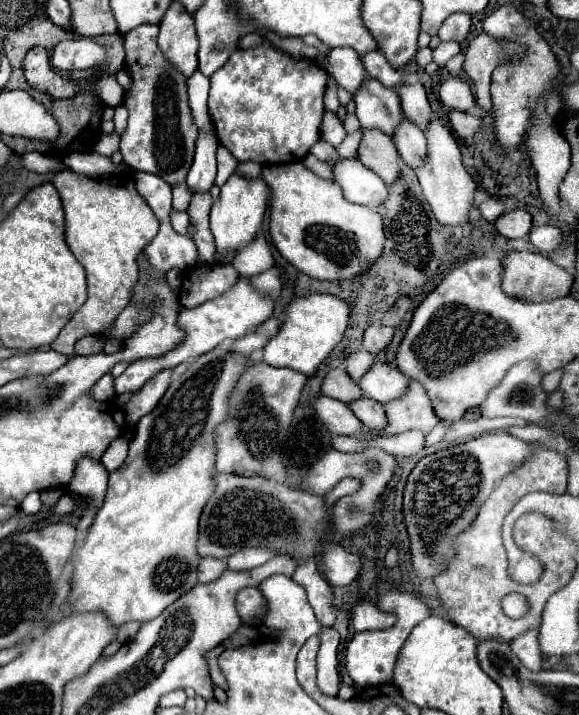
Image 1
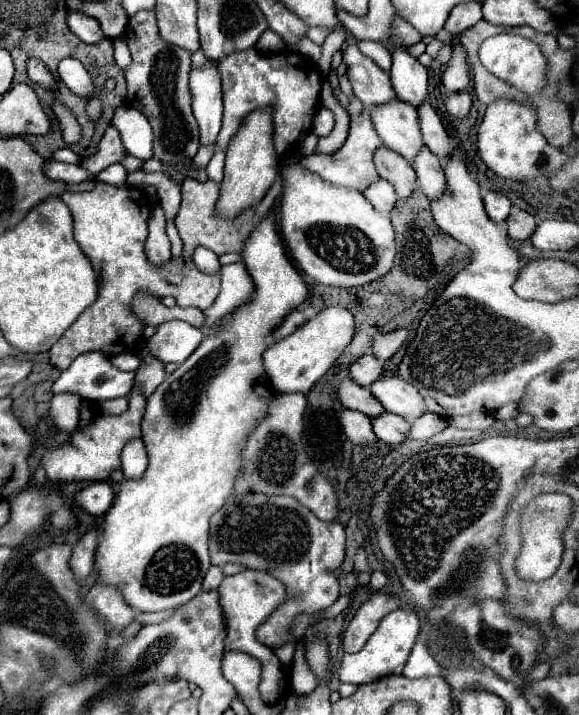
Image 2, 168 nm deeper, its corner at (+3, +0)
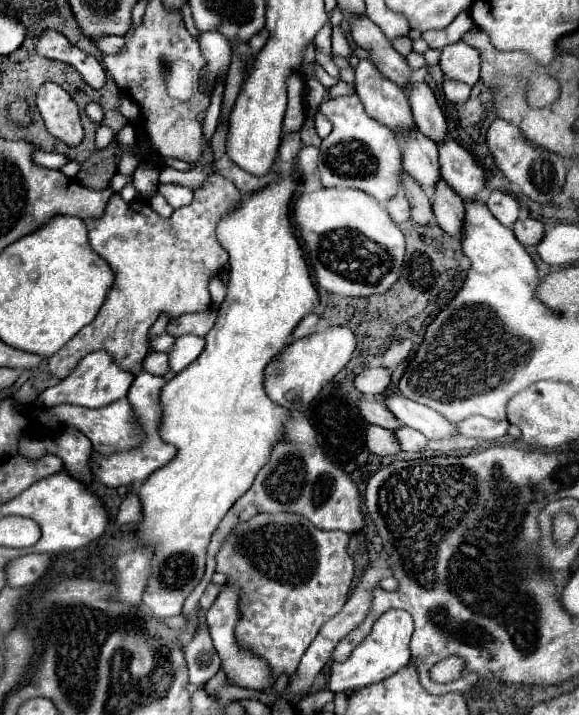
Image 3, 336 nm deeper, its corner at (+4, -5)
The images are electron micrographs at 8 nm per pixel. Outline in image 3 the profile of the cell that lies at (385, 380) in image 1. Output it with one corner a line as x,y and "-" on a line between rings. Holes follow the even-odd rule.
392,393
382,399
382,405
390,409
390,413
402,421
404,425
420,431
426,435
426,439
444,439
450,435
456,435
456,429
450,421
446,421
438,411
416,403
400,393

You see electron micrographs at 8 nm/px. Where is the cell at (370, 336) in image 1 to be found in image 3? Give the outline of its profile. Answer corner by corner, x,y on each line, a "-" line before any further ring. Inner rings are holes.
402,339
402,341
392,341
390,343
390,347
386,349
386,353
380,357
380,363
384,365
384,367
396,367
398,363
402,363
408,355
410,355
410,351
412,351
412,339

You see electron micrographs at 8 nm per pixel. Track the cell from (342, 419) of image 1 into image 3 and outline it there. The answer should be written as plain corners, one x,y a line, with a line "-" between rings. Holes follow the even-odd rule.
368,425
364,429
364,441
366,441
366,447
376,453
376,455
396,455
400,451
396,439
392,439
394,433
388,431
388,429
382,429
382,427
376,427
376,425

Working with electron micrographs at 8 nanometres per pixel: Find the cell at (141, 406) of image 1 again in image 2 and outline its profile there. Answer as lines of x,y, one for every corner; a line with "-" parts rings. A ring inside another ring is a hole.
143,346
139,352
137,352
141,358
143,358
143,366
137,370
137,384
141,386
143,394
145,396
151,396
153,390
165,380
165,364
157,358
153,358
147,348

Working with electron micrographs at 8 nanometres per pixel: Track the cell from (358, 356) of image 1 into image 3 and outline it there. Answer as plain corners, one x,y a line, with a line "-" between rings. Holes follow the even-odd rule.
366,367
354,377
356,389
368,397
384,393
388,383
390,383
390,371
384,367

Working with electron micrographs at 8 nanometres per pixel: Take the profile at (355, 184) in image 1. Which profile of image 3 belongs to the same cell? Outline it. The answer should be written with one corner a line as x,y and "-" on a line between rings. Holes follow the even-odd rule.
398,191
396,197
392,197
388,203
384,203
384,209
392,215
394,223
404,223
406,219
410,219
410,211
408,211
408,201
404,203
404,193

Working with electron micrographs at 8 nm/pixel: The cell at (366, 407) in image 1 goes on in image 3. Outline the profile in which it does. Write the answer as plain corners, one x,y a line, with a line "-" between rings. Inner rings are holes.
404,425
394,431
394,437
402,451
422,451
428,445
428,439
420,431
414,431

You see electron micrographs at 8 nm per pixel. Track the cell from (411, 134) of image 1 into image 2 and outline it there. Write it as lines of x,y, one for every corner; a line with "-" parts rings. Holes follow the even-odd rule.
429,148
421,150
421,154
413,160
413,168
417,172
421,192
429,200
437,200
447,192
447,182
445,182
445,172
441,168
441,160

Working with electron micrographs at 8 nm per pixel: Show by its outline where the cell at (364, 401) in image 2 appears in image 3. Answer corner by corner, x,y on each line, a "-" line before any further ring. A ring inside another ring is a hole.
368,397
360,399
358,401
358,411
368,423
390,429
390,431
396,431
398,425
400,425
398,419
378,399
368,399

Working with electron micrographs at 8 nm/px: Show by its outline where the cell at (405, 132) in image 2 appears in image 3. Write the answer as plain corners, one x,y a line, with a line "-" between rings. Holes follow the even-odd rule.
418,129
412,131
412,135
400,135
398,143
404,171
430,191
440,177
436,143
432,143
432,139
422,135

